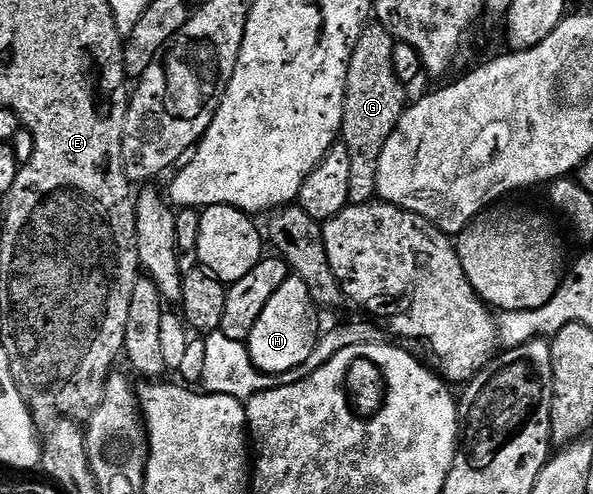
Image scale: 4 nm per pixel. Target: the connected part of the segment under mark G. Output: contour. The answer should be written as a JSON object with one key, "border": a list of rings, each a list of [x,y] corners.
{"border":[[[366,27],[353,46],[349,73],[345,79],[345,105],[339,140],[350,154],[350,190],[372,193],[384,143],[391,137],[407,107],[405,88],[393,69],[395,41],[388,27]]]}

